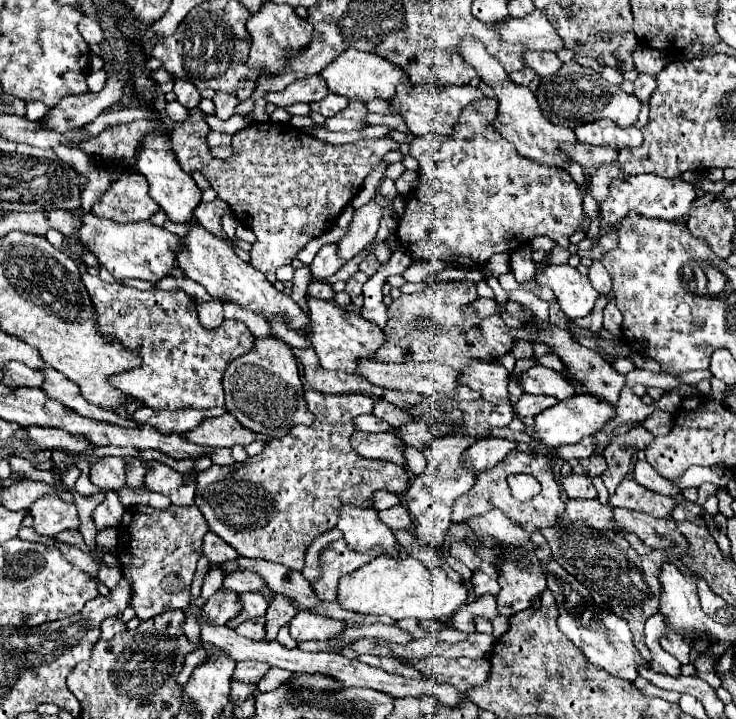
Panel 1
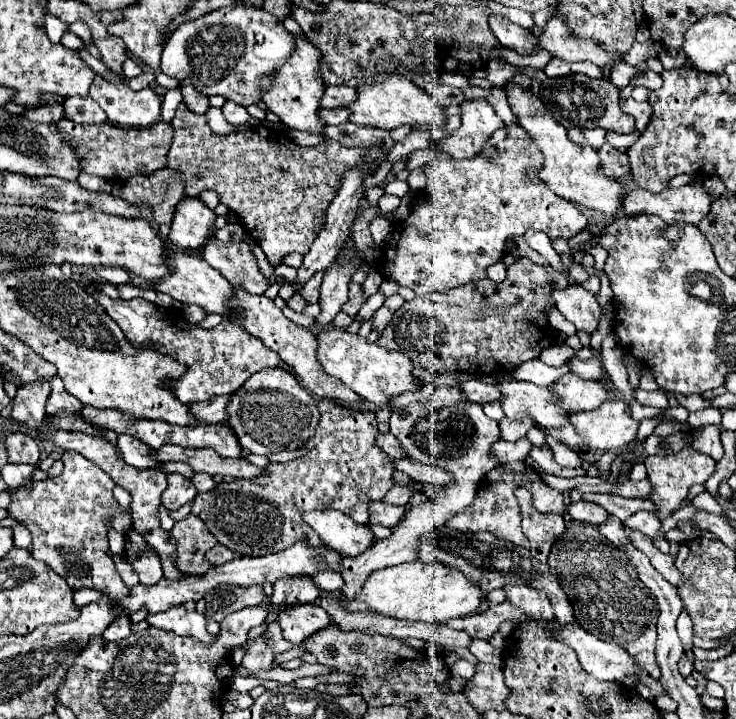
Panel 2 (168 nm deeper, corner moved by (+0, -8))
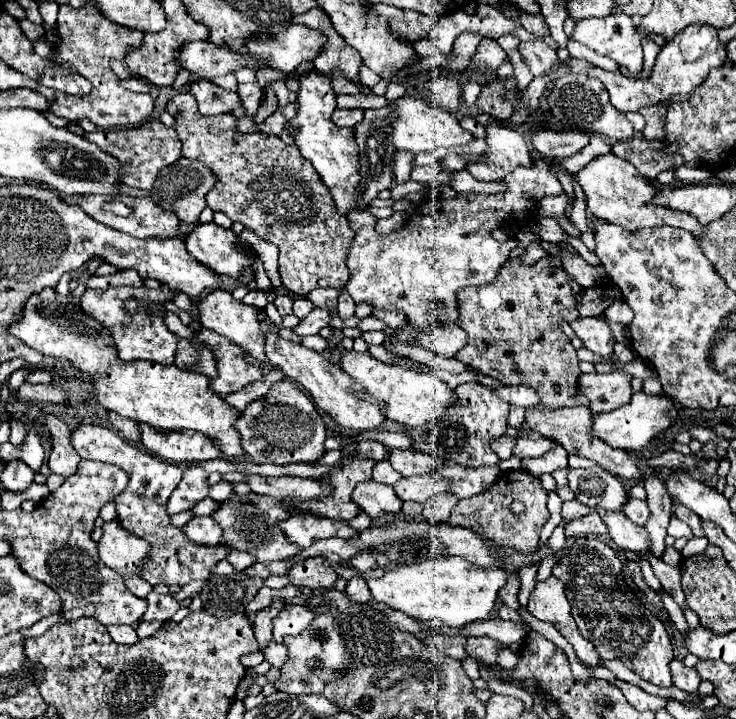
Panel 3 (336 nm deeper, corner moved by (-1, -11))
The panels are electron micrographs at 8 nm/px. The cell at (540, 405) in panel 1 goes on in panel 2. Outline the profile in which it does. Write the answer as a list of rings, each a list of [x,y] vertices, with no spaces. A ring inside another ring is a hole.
[[[502,419],[500,421],[500,437],[504,441],[516,441],[516,439],[522,439],[532,427],[534,427],[532,421],[508,421],[508,419]]]

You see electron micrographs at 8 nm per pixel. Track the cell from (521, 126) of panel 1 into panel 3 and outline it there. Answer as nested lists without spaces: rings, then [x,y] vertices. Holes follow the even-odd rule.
[[[611,152],[603,154],[603,156],[597,156],[589,164],[585,164],[575,174],[575,182],[585,192],[589,212],[599,220],[617,224],[617,226],[621,226],[625,230],[637,230],[637,228],[645,228],[645,226],[655,228],[655,226],[665,226],[667,224],[667,226],[689,230],[695,236],[701,234],[703,226],[693,216],[689,216],[687,212],[677,212],[677,210],[669,210],[669,208],[663,208],[663,206],[647,204],[653,198],[655,188],[637,174],[633,164],[617,158]]]

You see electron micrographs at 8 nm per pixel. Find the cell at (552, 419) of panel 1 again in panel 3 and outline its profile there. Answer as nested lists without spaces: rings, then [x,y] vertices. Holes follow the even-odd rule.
[[[637,392],[631,396],[631,400],[607,414],[597,414],[595,422],[591,426],[591,434],[601,438],[605,444],[613,446],[613,448],[621,448],[627,452],[635,452],[639,448],[643,448],[651,438],[655,438],[661,430],[669,428],[677,418],[677,410],[673,406],[673,402],[665,396],[649,396],[645,392]]]

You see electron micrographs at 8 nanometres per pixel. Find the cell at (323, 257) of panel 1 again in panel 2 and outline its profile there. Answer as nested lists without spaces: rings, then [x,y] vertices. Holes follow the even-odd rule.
[[[322,271],[316,273],[302,289],[300,289],[300,295],[306,299],[306,303],[316,303],[318,301],[318,295],[320,295],[320,283],[322,283]]]

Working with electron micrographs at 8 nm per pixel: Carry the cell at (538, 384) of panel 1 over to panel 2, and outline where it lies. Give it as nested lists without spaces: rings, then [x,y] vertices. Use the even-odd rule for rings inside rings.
[[[566,373],[562,379],[550,385],[550,391],[556,395],[562,407],[572,413],[592,411],[600,407],[612,393],[608,381],[588,381],[576,373]]]

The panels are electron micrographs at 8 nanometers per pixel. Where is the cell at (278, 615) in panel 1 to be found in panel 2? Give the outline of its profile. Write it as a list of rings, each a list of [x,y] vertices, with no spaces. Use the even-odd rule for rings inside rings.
[[[286,577],[284,581],[274,583],[274,595],[270,599],[274,605],[284,609],[286,605],[294,603],[312,603],[318,599],[318,595],[320,589],[312,577]]]

